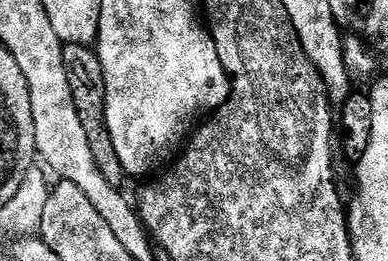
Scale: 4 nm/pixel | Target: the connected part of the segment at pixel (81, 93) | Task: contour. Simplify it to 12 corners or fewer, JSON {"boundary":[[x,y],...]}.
{"boundary":[[63,44],[76,114],[100,174],[128,177],[106,121],[104,70],[93,47]]}

